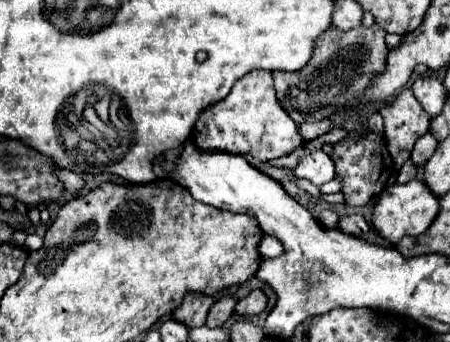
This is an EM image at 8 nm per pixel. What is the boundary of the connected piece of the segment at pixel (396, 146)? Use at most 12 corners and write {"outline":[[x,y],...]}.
{"outline":[[411,88],[381,110],[395,168],[409,160],[431,116]]}

